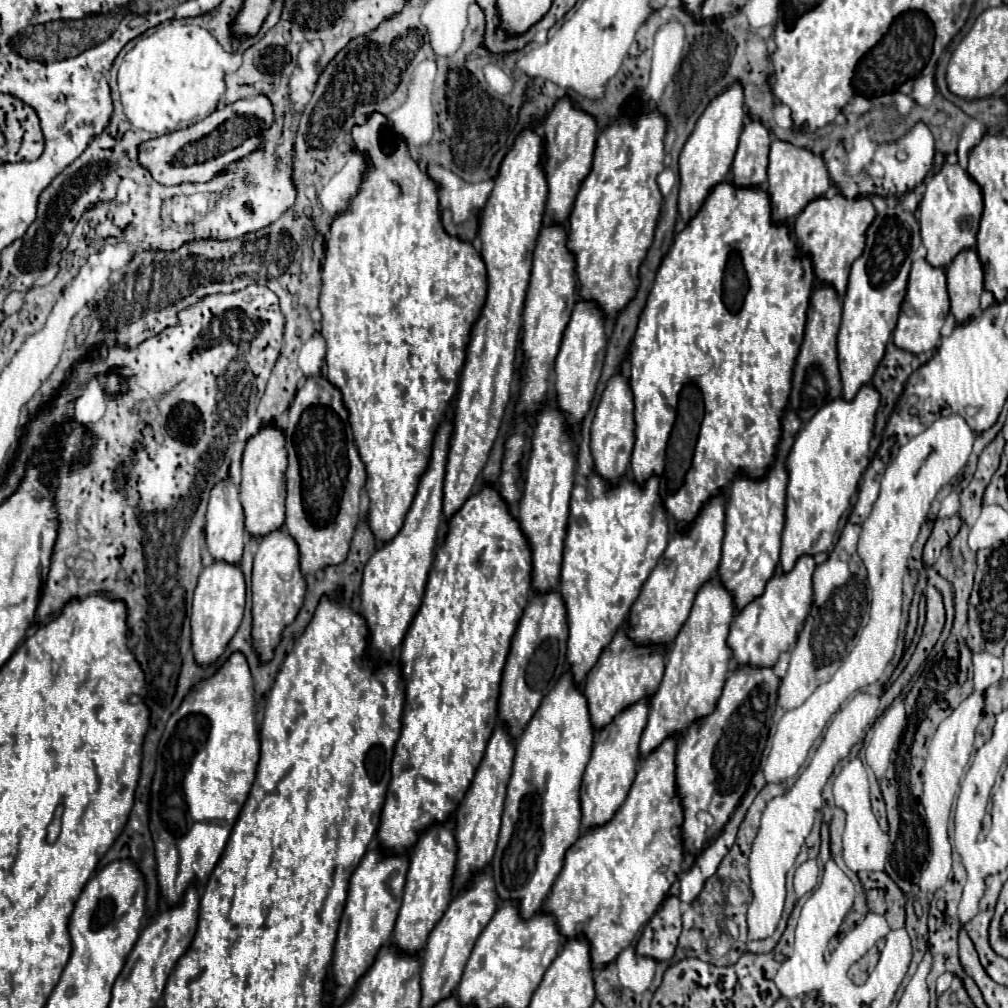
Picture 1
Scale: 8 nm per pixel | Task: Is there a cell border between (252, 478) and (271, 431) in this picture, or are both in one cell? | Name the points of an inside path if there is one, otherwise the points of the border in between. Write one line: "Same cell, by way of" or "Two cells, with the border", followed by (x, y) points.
Same cell, by way of (250, 477), (258, 468)

